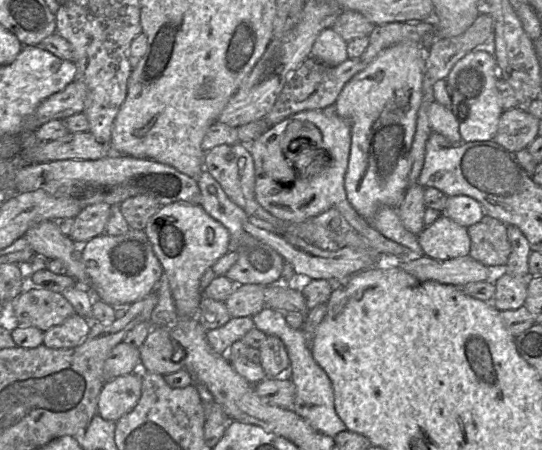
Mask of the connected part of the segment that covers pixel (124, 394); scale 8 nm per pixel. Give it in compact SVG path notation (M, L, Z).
M141 371L106 381L99 395L97 414L104 420L116 422L135 408L141 387Z

